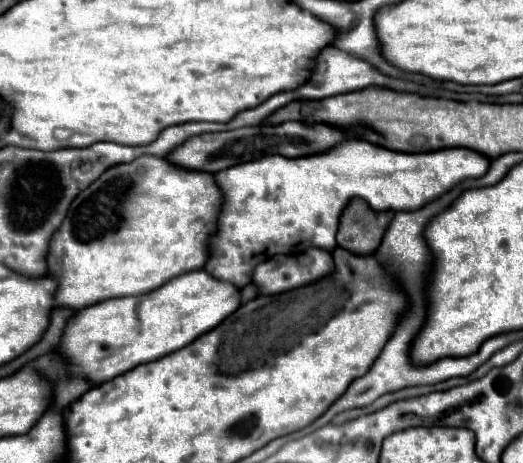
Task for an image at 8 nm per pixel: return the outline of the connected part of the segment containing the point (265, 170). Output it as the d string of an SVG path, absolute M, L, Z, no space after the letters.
M346 141L334 149L318 155L286 159L268 155L256 161L234 165L216 173L216 181L224 191L224 205L220 213L220 225L216 237L210 241L210 259L206 271L218 279L230 281L236 287L244 287L252 281L252 269L264 259L278 253L302 253L304 249L320 247L332 251L336 247L338 221L344 207L352 199L364 199L374 211L412 211L420 205L448 193L454 185L482 177L488 171L490 161L476 157L470 149L440 149L436 153L392 153L390 149L380 149L366 141Z

